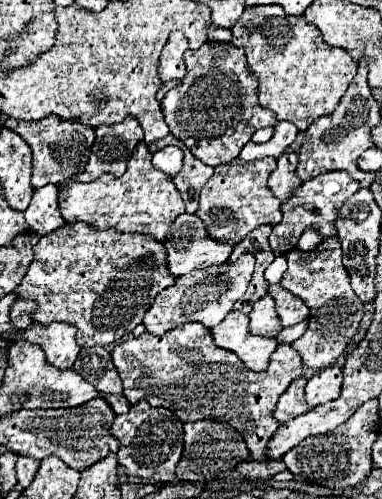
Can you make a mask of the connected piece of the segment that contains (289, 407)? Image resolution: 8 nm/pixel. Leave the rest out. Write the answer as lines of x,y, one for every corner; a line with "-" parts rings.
300,376
280,396
276,410
274,410
274,418
280,424
284,424
284,422
288,422
300,414
306,414
308,410
310,410
310,406
304,400
304,376

